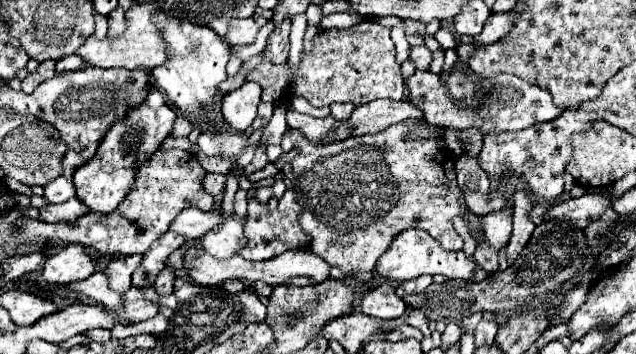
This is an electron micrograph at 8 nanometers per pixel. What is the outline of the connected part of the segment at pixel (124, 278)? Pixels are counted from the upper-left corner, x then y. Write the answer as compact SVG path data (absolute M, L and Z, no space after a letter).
M131 255L131 257L117 257L113 259L107 267L105 273L109 275L109 287L125 293L131 287L131 275L133 271L141 265L141 255Z

